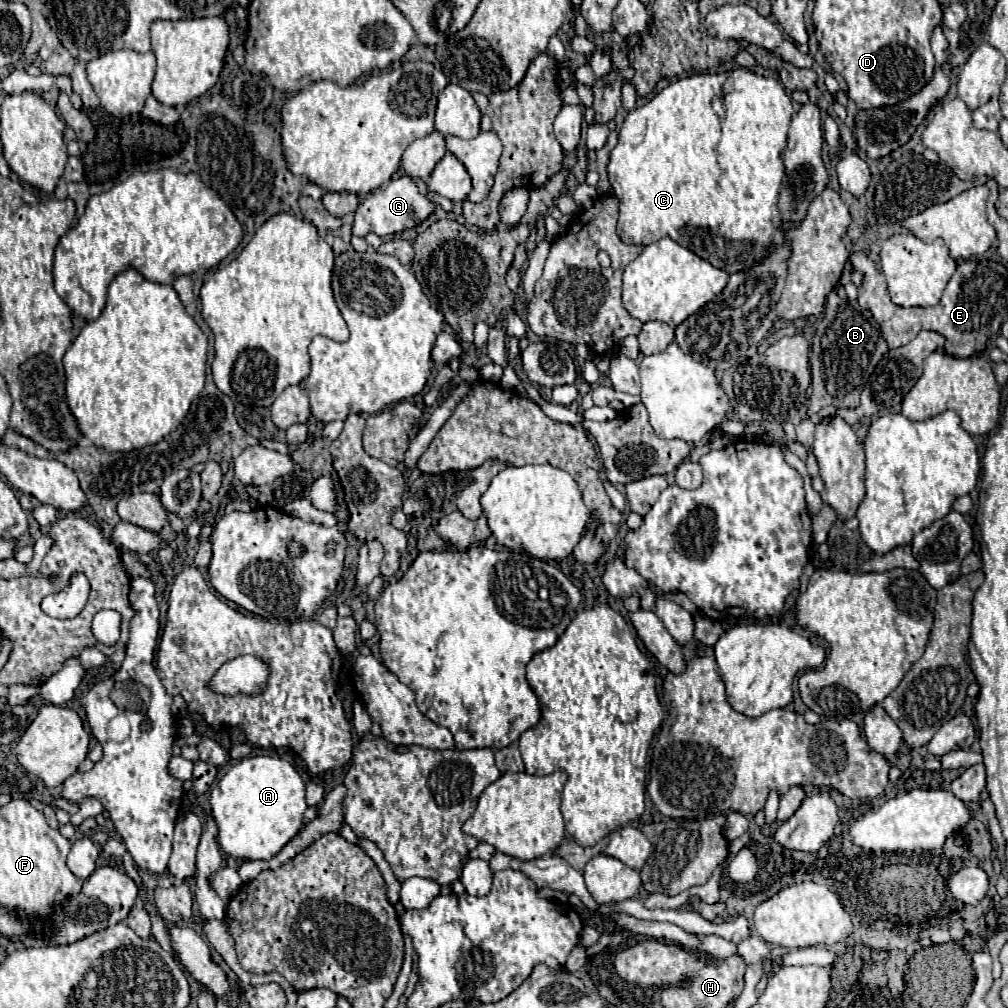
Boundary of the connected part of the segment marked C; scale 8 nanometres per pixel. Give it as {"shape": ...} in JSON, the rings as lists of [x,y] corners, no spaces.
{"shape":[[[735,68],[735,70],[720,73],[697,73],[695,76],[677,80],[663,88],[651,102],[647,102],[641,108],[635,108],[627,114],[621,130],[619,130],[619,142],[611,152],[609,160],[609,182],[613,186],[615,196],[619,198],[619,222],[617,222],[617,234],[625,244],[635,246],[647,246],[663,236],[673,238],[677,244],[693,250],[697,256],[709,260],[713,266],[727,270],[729,274],[737,270],[751,268],[755,262],[759,262],[767,252],[769,244],[783,242],[783,230],[781,230],[781,218],[777,214],[777,196],[783,180],[783,152],[787,146],[787,130],[793,116],[793,104],[791,98],[785,94],[783,86],[775,78],[757,76],[755,72],[747,68]]]}

